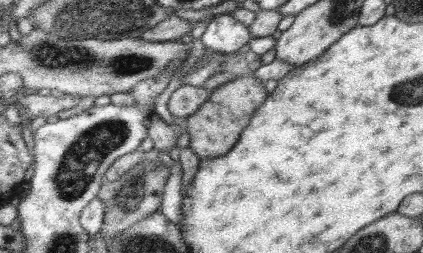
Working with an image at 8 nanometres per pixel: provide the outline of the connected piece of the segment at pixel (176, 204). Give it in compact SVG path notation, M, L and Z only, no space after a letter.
M173 160L169 169L169 177L163 192L163 199L159 211L168 218L170 222L178 225L184 220L182 215L182 168L178 162Z

